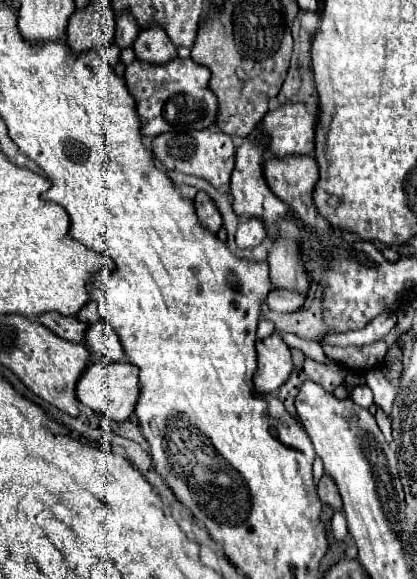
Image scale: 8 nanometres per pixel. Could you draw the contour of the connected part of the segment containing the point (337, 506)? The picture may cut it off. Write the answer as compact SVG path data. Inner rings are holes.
M326 474L318 482L318 496L324 506L330 506L332 510L342 510L342 500L340 500L338 488L334 486L334 482Z

